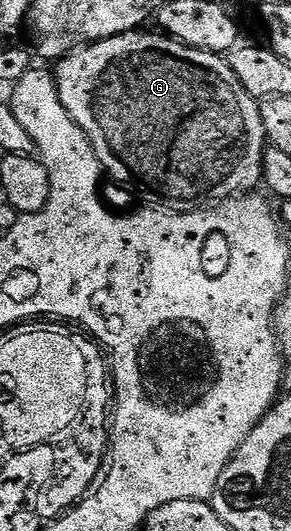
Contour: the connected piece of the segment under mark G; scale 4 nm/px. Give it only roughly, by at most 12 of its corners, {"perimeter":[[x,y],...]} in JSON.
{"perimeter":[[148,30],[55,64],[118,182],[204,209],[255,192],[259,102]]}

